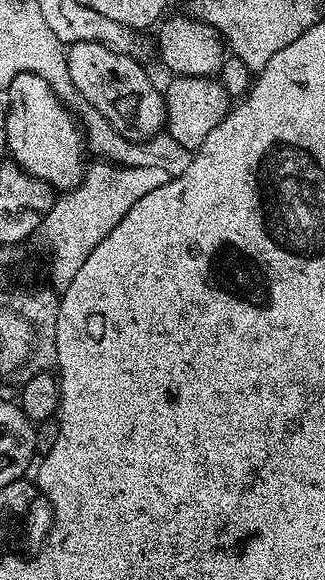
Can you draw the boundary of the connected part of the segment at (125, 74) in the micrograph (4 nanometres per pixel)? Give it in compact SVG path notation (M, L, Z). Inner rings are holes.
M79 41L67 47L67 69L75 89L79 89L81 96L95 105L95 109L99 109L107 121L111 121L120 135L134 141L144 141L152 135L160 135L166 126L162 88L157 88L149 80L148 73L141 66L138 60L129 55L95 41Z

